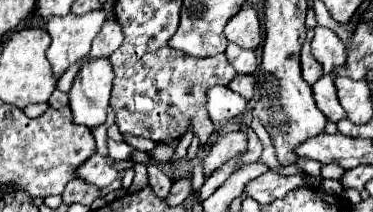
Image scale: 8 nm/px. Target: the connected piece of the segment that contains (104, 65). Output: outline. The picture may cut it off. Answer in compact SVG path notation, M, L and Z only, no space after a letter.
M92 59L78 71L68 91L72 121L84 127L96 127L106 121L110 107L110 89L114 71L108 59Z

